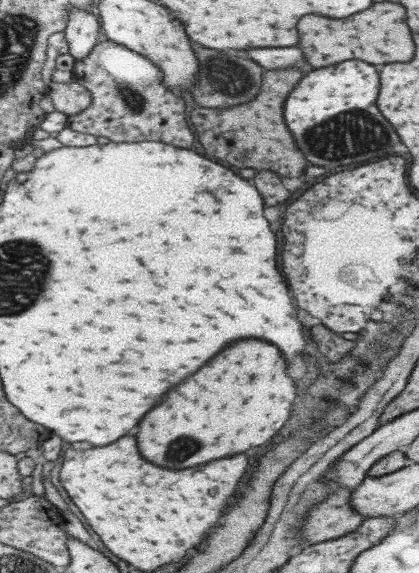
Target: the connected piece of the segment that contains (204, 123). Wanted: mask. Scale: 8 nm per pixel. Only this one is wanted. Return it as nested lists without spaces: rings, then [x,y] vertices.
[[[298,69],[268,71],[264,77],[264,89],[254,101],[228,109],[196,107],[192,111],[193,124],[198,129],[206,151],[216,157],[234,157],[222,161],[236,167],[251,167],[257,171],[272,170],[284,177],[302,177],[309,161],[298,149],[284,113],[284,103],[302,77],[304,73]]]

